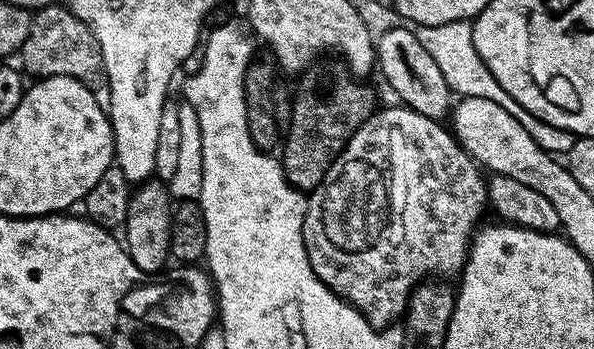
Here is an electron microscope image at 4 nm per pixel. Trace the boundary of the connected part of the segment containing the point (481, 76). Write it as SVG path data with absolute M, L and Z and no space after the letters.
M469 20L450 21L446 25L434 25L433 27L417 26L415 32L422 49L426 49L426 53L430 53L430 57L434 59L434 65L438 65L442 77L446 77L449 91L460 97L484 97L486 101L494 101L494 105L500 105L502 109L506 109L506 113L510 113L510 117L514 117L514 121L518 121L518 125L522 125L522 129L526 129L526 133L543 151L566 153L576 144L577 136L534 117L526 109L522 109L522 105L518 105L518 101L514 101L514 97L510 97L510 93L506 93L506 89L502 89L502 85L498 85L498 81L494 81L490 69L486 69L482 57L478 57L478 49L474 49L472 24Z

